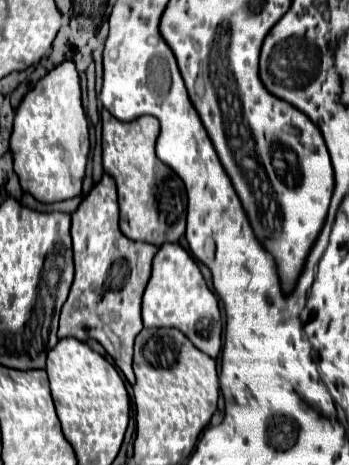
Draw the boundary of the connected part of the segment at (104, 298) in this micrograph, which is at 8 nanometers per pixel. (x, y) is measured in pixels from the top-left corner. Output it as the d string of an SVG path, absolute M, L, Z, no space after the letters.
M108 173L102 175L72 213L72 241L76 277L60 313L58 337L74 337L78 341L96 339L120 367L128 383L134 383L132 345L142 329L142 295L152 273L152 259L160 247L136 243L120 231L116 181Z

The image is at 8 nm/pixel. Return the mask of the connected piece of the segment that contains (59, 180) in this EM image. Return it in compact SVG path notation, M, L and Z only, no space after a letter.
M64 61L54 67L22 99L14 117L10 149L22 189L32 193L38 201L54 203L82 193L90 155L90 131L88 115L82 105L80 75L74 61Z

